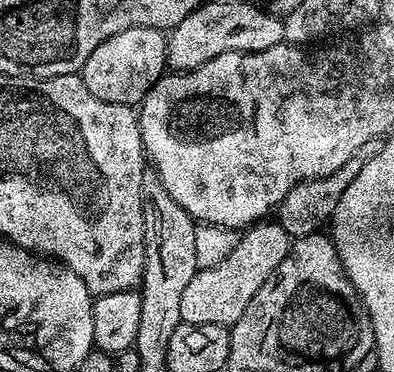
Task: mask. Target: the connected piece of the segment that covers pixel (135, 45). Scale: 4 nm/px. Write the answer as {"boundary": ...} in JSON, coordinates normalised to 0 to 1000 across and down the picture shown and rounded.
{"boundary":[[[332,73],[322,83],[302,83],[302,94],[282,94],[221,159],[221,169],[201,204],[221,223],[221,245],[241,255],[241,266],[261,266],[272,277],[345,285],[365,274],[391,223],[424,196],[424,99],[406,78],[383,73]]]}

